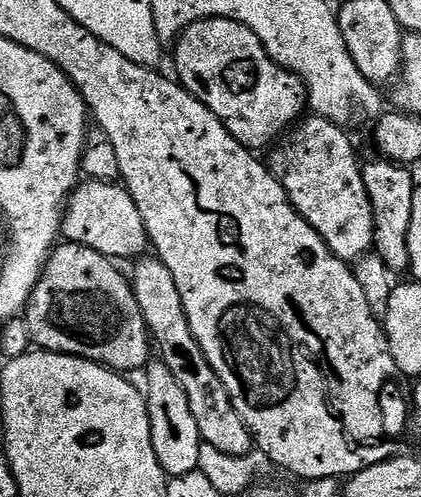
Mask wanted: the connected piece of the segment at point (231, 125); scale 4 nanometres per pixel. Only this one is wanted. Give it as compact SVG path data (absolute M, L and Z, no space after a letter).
M199 19L182 32L174 44L176 50L176 75L184 87L202 105L206 105L222 121L230 134L253 153L271 148L276 140L305 114L308 97L304 82L285 67L279 67L266 53L262 41L238 21L229 19Z

